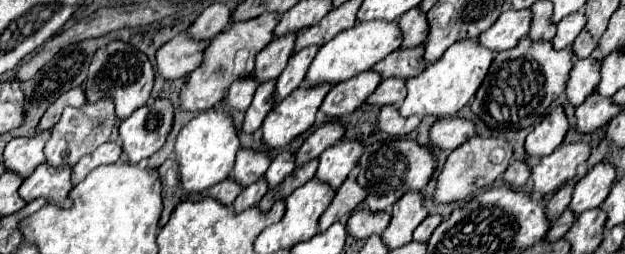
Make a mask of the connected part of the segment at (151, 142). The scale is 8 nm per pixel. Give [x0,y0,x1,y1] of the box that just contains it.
[119,100,173,164]

